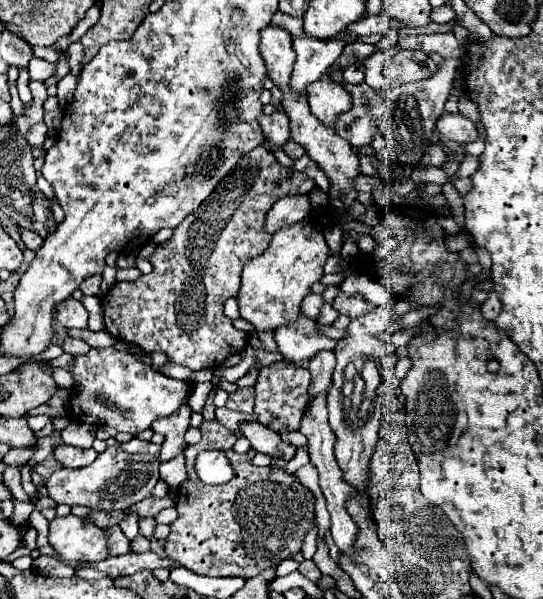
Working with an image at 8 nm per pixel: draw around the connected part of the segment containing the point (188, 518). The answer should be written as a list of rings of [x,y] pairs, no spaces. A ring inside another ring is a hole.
[[[211,420],[211,422],[203,422],[201,442],[185,448],[187,480],[179,486],[179,496],[177,496],[177,504],[175,504],[179,516],[171,524],[171,532],[167,536],[163,550],[167,552],[167,556],[171,560],[175,560],[177,564],[181,564],[181,566],[185,566],[191,572],[201,574],[201,576],[253,578],[255,574],[263,572],[265,568],[277,566],[281,560],[299,552],[305,534],[309,532],[309,528],[313,528],[313,518],[315,518],[313,494],[305,488],[295,490],[299,486],[297,480],[279,468],[253,466],[247,456],[231,450],[233,444],[235,444],[235,434],[231,430],[227,430],[223,424],[219,424],[217,420]],[[203,450],[223,450],[227,454],[229,464],[233,466],[233,478],[227,484],[207,486],[199,480],[193,464],[195,464],[195,456]]]

